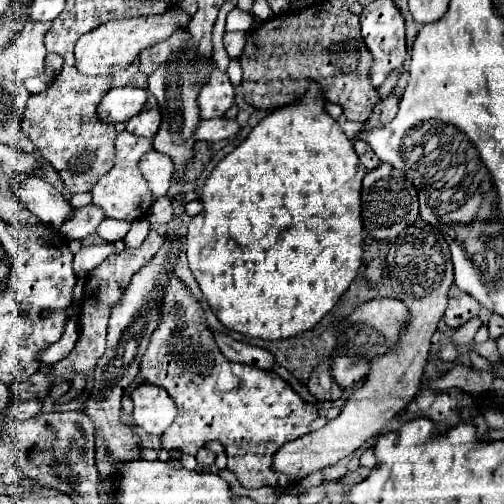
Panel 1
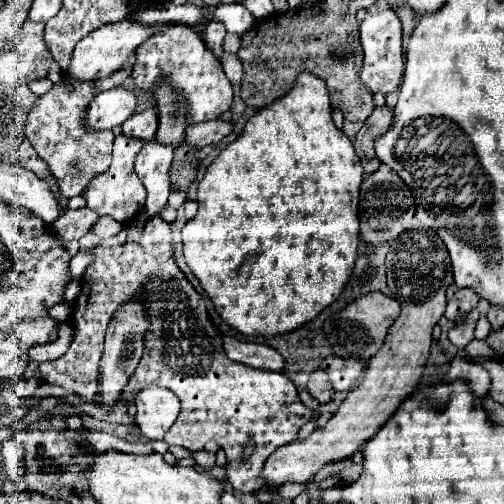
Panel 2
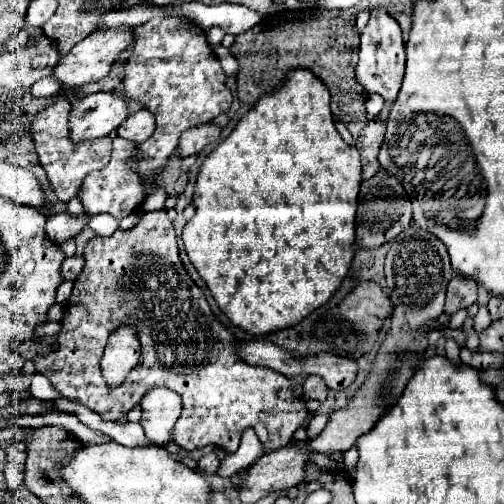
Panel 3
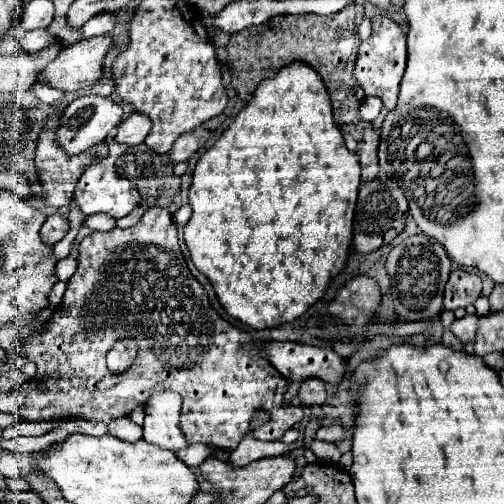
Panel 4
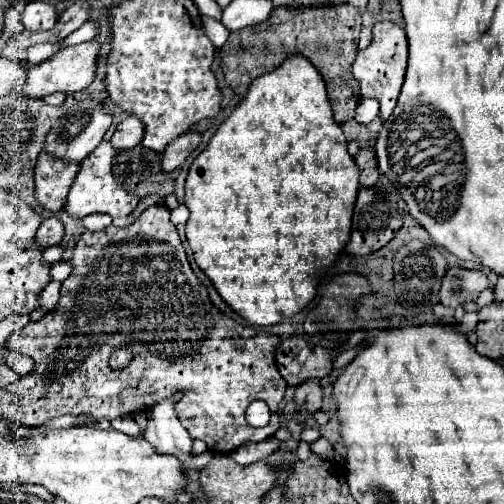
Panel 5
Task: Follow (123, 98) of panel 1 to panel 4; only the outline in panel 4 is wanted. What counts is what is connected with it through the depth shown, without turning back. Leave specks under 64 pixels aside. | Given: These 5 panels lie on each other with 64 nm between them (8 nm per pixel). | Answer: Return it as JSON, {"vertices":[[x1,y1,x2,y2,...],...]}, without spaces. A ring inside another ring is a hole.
{"vertices":[[90,94,90,96,82,96,76,98,70,106,68,112,64,110,62,114,62,124,58,128,58,142,60,146,68,152,68,154,78,154,84,152,86,148,102,142,112,128,116,128,122,120,122,106,118,102,114,102,114,98,110,96,100,96,100,94]]}

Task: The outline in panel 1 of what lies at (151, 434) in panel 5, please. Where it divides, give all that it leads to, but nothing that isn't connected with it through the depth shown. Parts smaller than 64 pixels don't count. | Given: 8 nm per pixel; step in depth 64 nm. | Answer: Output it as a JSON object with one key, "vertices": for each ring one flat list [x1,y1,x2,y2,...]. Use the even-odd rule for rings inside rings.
{"vertices":[[136,384,130,392,134,402,134,422,150,434,160,436,176,418,176,404,160,386]]}

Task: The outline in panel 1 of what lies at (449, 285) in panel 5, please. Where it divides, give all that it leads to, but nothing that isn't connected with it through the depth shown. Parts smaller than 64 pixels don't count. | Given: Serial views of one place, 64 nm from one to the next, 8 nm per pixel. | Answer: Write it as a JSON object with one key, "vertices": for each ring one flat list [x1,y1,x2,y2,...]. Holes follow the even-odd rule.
{"vertices":[[456,286,450,288,448,306,444,313,444,322,450,328,460,328,470,318,478,316,480,304,466,292,460,292]]}

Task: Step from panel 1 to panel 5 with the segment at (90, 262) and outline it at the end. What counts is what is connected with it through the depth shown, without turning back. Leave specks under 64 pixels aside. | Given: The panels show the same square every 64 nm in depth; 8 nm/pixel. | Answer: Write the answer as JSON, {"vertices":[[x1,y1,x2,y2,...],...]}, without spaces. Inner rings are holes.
{"vertices":[[56,262,54,266,52,266,52,280,58,280,58,282,64,282,68,276,70,276,70,272,72,272,72,266,68,264,68,262]]}

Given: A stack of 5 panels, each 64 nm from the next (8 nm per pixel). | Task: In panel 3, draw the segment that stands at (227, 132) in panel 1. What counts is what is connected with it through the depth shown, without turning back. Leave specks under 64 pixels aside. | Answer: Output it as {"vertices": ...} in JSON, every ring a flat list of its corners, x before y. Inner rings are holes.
{"vertices":[[202,124,202,126,196,126,196,128,188,128,188,130,182,132,178,148,180,148,184,158,198,154,208,144,216,142,220,138,220,132,222,132,222,128,216,126,216,124]]}

